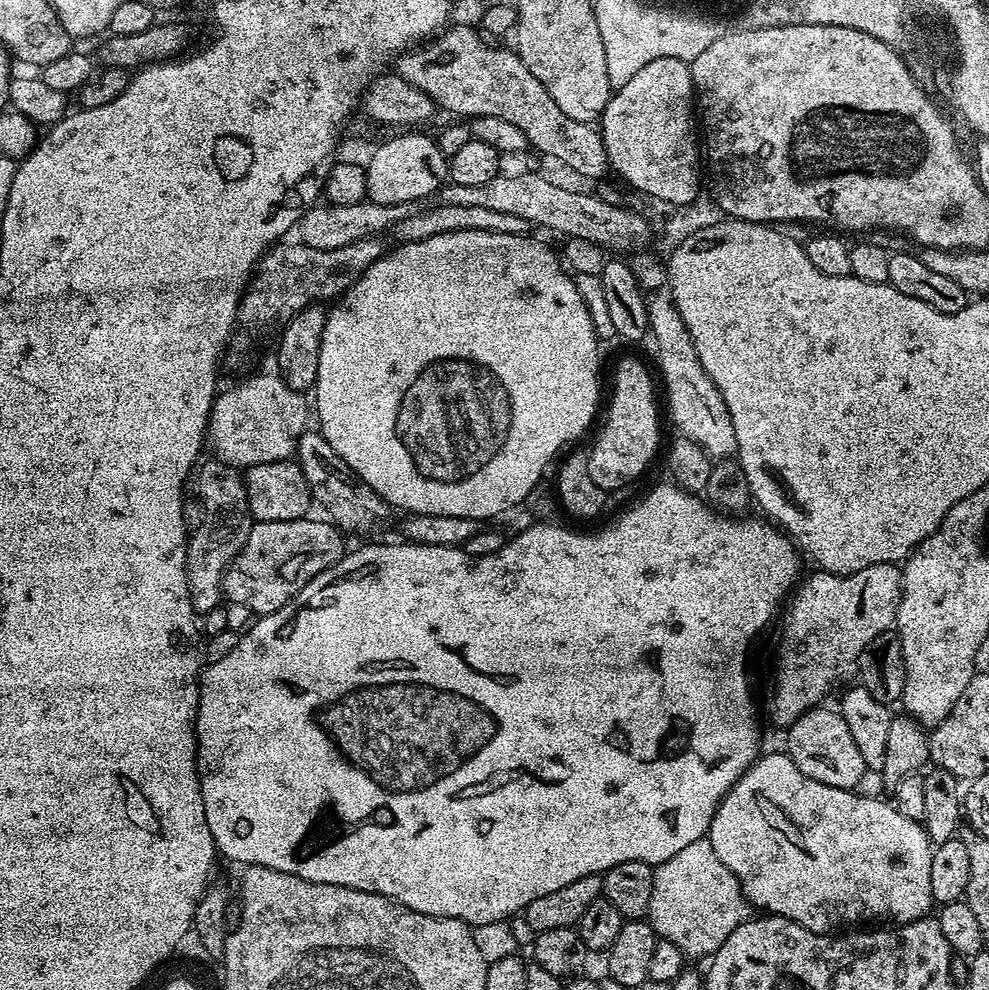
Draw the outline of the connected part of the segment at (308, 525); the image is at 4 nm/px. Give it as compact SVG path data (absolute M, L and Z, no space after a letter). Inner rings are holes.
M312 519L255 521L248 531L244 548L224 574L222 592L227 603L229 600L232 604L241 604L255 614L273 612L290 603L310 578L337 564L346 551L345 537L327 519Z

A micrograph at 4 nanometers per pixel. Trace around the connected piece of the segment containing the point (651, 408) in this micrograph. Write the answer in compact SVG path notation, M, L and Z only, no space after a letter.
M624 356L621 358L620 361L616 364L616 373L612 376L612 397L607 397L606 400L606 408L608 404L608 413L604 416L604 425L600 428L600 433L596 436L596 441L592 444L592 449L589 452L586 452L586 459L588 462L588 473L590 474L590 478L592 481L596 483L596 485L603 490L605 493L611 494L615 488L624 488L627 484L632 484L635 482L636 479L639 478L640 475L643 474L644 471L647 470L648 467L652 464L652 459L656 456L656 451L660 448L660 416L662 420L662 412L656 409L656 392L658 396L658 388L652 385L652 376L648 373L648 368L646 365L643 364L640 360L635 360L632 356Z

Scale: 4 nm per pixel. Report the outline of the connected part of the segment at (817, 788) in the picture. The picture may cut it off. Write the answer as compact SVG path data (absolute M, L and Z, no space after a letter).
M783 751L761 755L738 778L736 785L724 795L714 818L708 827L706 839L722 864L734 876L744 897L753 909L763 910L773 916L784 916L798 922L806 930L821 934L831 933L839 924L852 924L855 920L876 920L872 922L895 922L907 924L909 920L918 920L933 911L934 901L930 890L930 858L934 847L924 832L923 823L906 818L896 809L895 803L884 801L884 798L862 796L855 790L826 786L826 782L814 782L806 778L798 766Z

